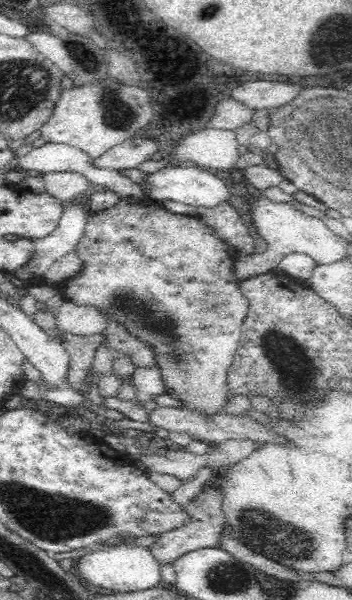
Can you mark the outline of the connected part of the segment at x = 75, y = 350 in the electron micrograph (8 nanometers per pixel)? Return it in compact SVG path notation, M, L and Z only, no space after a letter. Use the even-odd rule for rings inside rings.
M58 328L57 341L66 351L69 358L67 374L64 377L68 387L79 390L83 394L85 393L81 384L84 382L91 362L95 357L94 353L96 348L99 344L108 343L108 339L110 339L108 331L99 332L90 336L80 336Z

